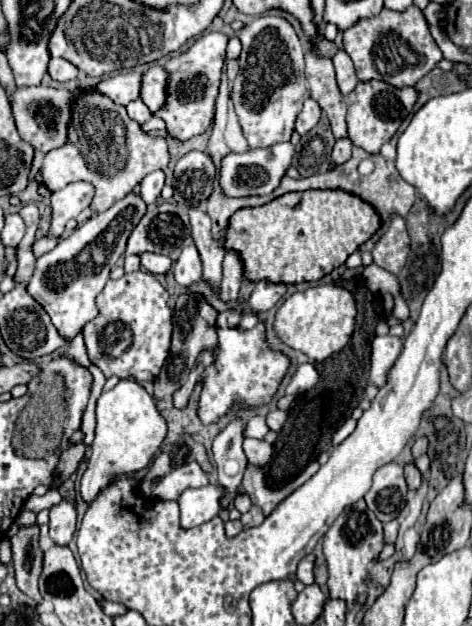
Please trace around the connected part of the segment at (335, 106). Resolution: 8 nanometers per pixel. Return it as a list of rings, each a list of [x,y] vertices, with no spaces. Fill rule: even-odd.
[[[310,46],[306,48],[306,78],[308,78],[310,96],[326,112],[334,136],[344,138],[346,136],[346,120],[344,120],[346,102],[344,102],[344,98],[336,86],[332,60],[314,56],[310,52]]]

